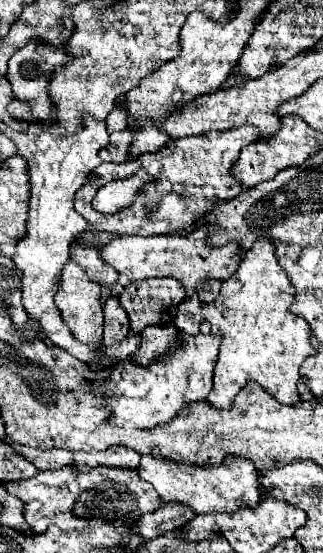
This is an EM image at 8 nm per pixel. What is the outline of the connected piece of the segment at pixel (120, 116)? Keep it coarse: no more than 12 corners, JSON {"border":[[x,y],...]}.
{"border":[[114,109],[106,117],[106,127],[112,131],[126,129],[126,111]]}

